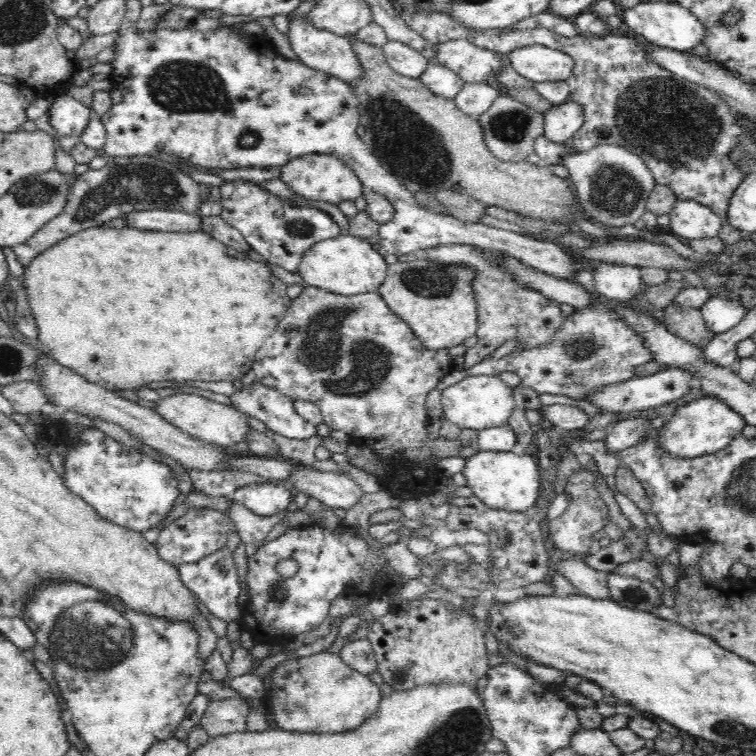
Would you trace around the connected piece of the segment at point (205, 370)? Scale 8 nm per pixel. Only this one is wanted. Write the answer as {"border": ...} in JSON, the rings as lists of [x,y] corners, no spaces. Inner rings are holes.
{"border":[[[106,226],[102,227],[92,227],[87,228],[86,230],[77,232],[76,234],[67,236],[64,240],[57,242],[53,247],[47,248],[44,252],[41,252],[40,255],[34,257],[30,264],[24,268],[24,286],[23,288],[27,294],[27,301],[29,307],[31,308],[31,314],[35,318],[37,327],[38,327],[38,338],[44,346],[48,347],[49,354],[56,359],[62,366],[74,369],[80,376],[86,378],[90,382],[102,385],[102,388],[107,388],[111,391],[116,390],[140,390],[150,384],[150,382],[158,382],[161,380],[176,380],[177,382],[184,381],[195,381],[195,380],[205,380],[206,382],[214,382],[219,380],[228,380],[232,382],[235,378],[241,379],[245,372],[248,372],[252,368],[254,357],[256,351],[265,343],[265,339],[268,338],[278,326],[278,323],[284,318],[288,307],[290,306],[291,299],[286,295],[287,285],[276,278],[272,273],[269,265],[263,260],[256,262],[250,259],[248,253],[244,251],[234,250],[234,248],[229,247],[226,243],[216,240],[212,235],[206,234],[202,229],[195,231],[154,231],[152,232],[142,232],[142,230],[136,230],[134,227],[126,226],[124,228],[110,228]]]}

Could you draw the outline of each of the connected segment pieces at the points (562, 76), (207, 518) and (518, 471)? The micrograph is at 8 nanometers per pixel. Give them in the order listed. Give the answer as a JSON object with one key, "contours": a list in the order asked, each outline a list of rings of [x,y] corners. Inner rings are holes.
{"contours":[[[[539,45],[516,48],[506,57],[518,75],[535,84],[566,81],[575,72],[571,56]]],[[[206,507],[191,508],[178,520],[174,520],[170,525],[165,526],[159,532],[159,538],[155,543],[159,556],[172,565],[182,563],[196,563],[216,553],[220,548],[226,548],[227,539],[230,532],[237,532],[234,521],[228,514]]],[[[479,451],[468,457],[463,470],[467,486],[488,507],[498,511],[525,513],[532,509],[540,492],[540,467],[536,457],[524,453]]]]}

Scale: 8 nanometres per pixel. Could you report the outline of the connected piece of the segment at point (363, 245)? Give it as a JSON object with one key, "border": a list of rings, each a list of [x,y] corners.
{"border":[[[344,232],[332,239],[321,240],[309,248],[303,254],[297,272],[307,286],[323,288],[342,296],[352,296],[365,292],[378,293],[386,279],[387,270],[388,264],[384,256],[372,248],[369,239]]]}

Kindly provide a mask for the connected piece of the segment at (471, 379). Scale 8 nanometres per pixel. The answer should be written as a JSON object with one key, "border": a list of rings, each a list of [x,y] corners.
{"border":[[[498,375],[467,376],[458,384],[448,387],[441,394],[443,418],[462,428],[482,430],[502,426],[508,422],[515,408],[513,389]]]}

